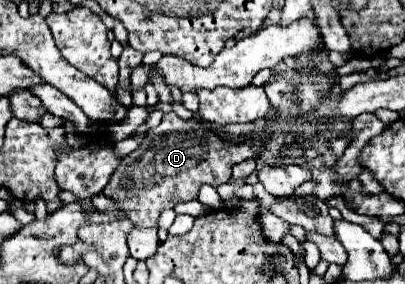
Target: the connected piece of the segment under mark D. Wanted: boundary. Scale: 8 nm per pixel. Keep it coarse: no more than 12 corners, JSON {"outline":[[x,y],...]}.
{"outline":[[175,111],[103,193],[137,227],[231,179],[261,145]]}

